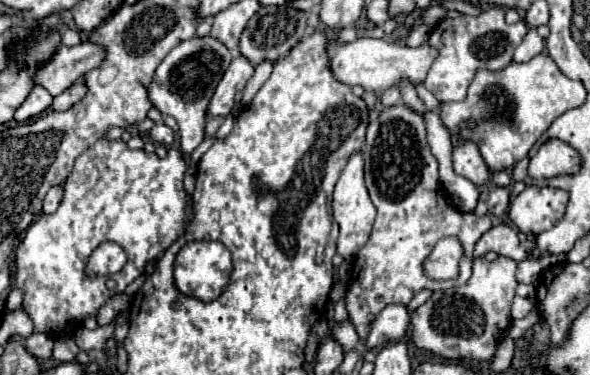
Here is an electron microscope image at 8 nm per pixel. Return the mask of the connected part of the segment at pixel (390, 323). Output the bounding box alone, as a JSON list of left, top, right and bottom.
[368,304,410,348]

